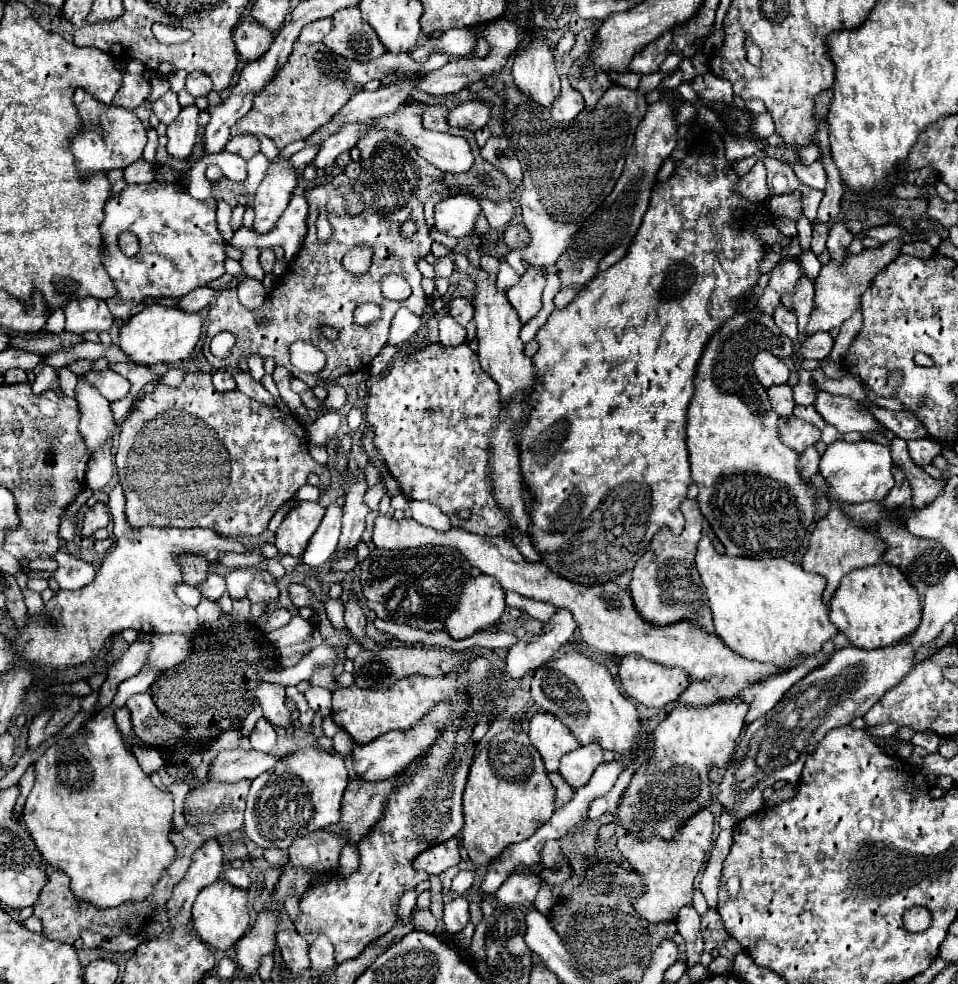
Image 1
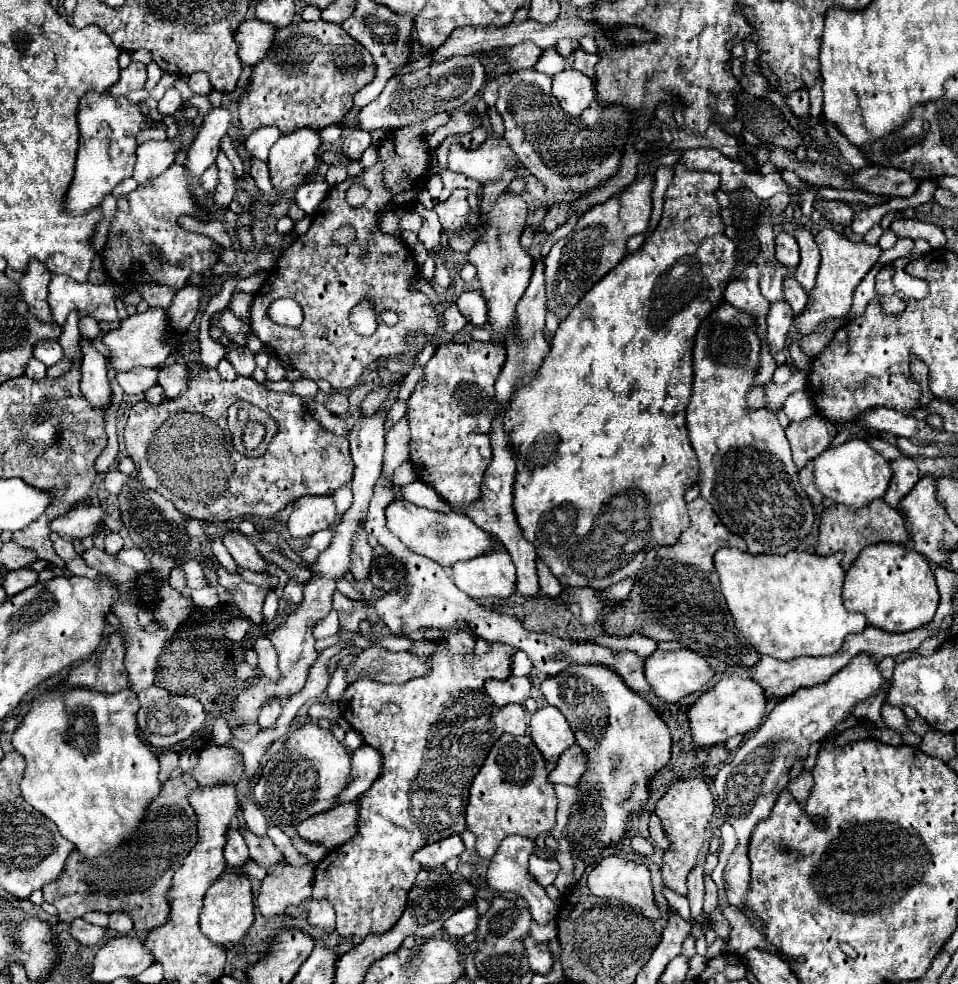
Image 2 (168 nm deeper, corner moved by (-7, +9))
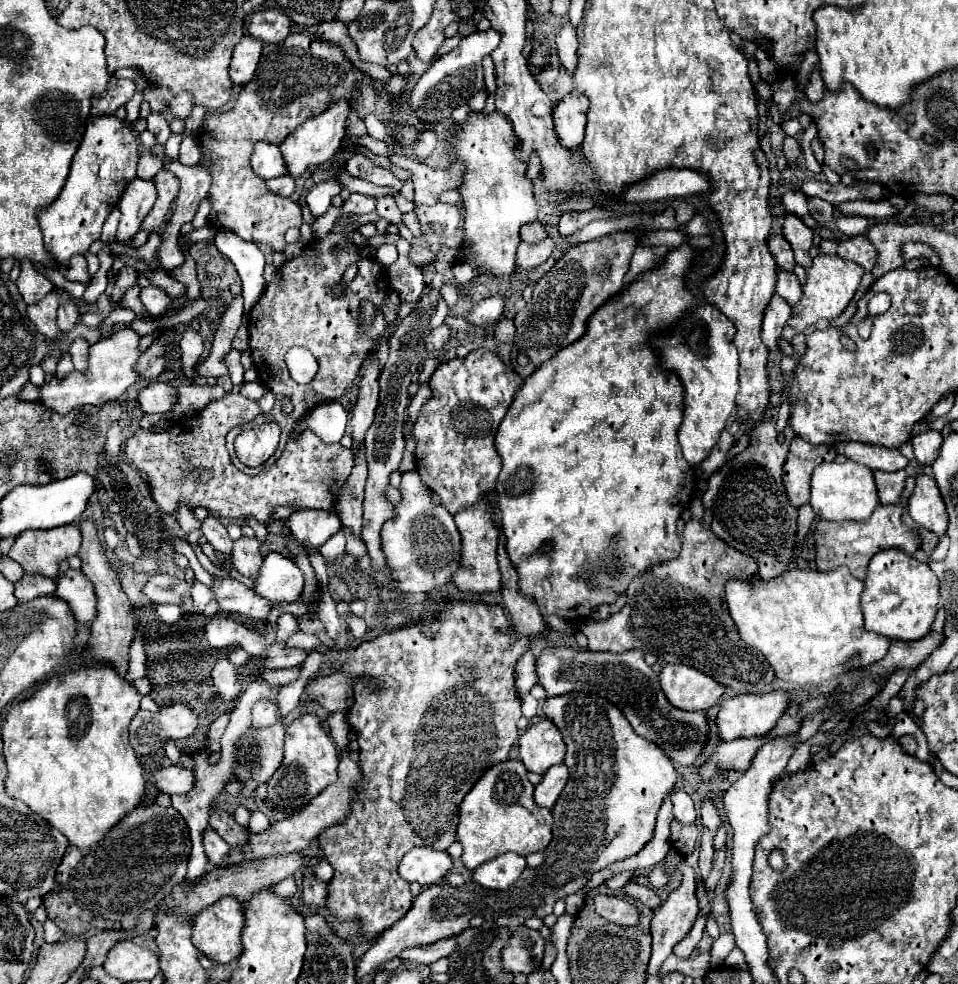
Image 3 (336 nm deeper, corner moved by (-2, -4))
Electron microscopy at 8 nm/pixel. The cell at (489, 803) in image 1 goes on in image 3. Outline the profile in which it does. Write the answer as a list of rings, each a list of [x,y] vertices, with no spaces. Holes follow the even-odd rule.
[[[506,760],[492,766],[466,794],[460,806],[460,822],[456,832],[464,848],[462,862],[468,870],[504,854],[516,852],[528,856],[544,850],[552,840],[552,814],[548,808],[536,806],[534,786],[528,780],[528,770],[520,760]]]

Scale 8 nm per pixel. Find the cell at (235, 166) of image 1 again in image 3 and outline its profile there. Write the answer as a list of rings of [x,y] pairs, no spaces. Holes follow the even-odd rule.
[[[288,174],[286,176],[280,176],[280,178],[266,180],[266,186],[268,186],[270,192],[280,194],[280,196],[290,196],[294,192],[294,180]]]

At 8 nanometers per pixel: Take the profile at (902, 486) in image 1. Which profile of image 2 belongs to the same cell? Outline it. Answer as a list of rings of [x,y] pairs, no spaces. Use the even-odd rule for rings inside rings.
[[[899,457],[899,459],[893,459],[891,461],[891,471],[893,471],[893,477],[891,477],[891,483],[889,483],[889,489],[885,493],[885,501],[899,509],[899,503],[901,499],[913,489],[913,485],[919,481],[919,469],[917,469],[917,463],[909,457]]]

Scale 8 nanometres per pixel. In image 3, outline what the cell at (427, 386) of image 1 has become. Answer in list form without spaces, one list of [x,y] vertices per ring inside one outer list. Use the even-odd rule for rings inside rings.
[[[478,348],[470,352],[466,358],[448,360],[440,364],[436,372],[432,374],[430,378],[432,396],[422,406],[418,422],[414,424],[414,430],[412,430],[412,436],[416,440],[416,470],[422,482],[440,496],[440,500],[444,502],[444,508],[450,514],[458,514],[460,510],[474,506],[482,494],[494,488],[500,466],[502,466],[502,458],[494,448],[494,434],[508,406],[512,404],[516,388],[520,384],[522,384],[522,378],[486,348]]]

